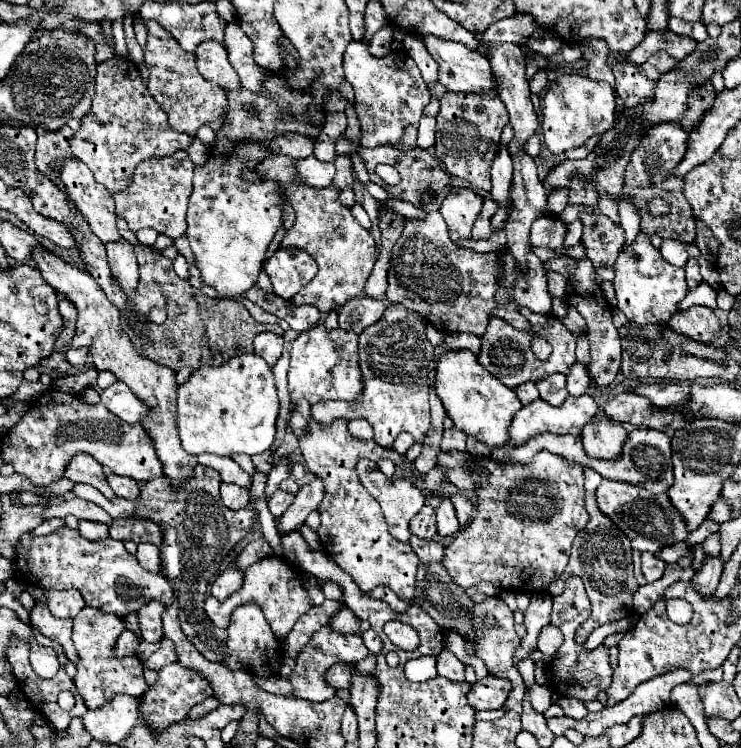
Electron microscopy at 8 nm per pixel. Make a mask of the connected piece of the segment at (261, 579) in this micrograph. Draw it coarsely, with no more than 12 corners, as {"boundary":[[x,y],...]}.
{"boundary":[[269,557],[245,569],[227,601],[205,599],[205,613],[227,629],[243,603],[257,603],[285,639],[313,607],[301,571]]}

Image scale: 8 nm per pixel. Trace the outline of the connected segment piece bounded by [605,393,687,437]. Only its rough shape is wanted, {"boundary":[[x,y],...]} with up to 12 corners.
{"boundary":[[619,393],[605,405],[617,423],[655,427],[673,437],[687,419],[657,411],[647,397]]}

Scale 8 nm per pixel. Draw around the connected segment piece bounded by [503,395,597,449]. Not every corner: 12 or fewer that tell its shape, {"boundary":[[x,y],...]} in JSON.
{"boundary":[[591,395],[567,397],[561,407],[543,399],[511,419],[515,449],[531,437],[579,435],[597,415]]}

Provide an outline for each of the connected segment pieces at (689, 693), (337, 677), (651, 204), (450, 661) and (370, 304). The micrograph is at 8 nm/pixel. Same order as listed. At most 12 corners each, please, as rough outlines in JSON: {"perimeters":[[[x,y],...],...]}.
{"perimeters":[[[679,685],[671,703],[695,729],[707,727],[697,685]],[[347,663],[329,667],[323,677],[331,687],[347,689],[351,667]],[[661,197],[647,201],[651,215],[667,215],[671,205]],[[449,649],[437,655],[437,673],[465,681],[465,665]],[[357,297],[339,307],[339,327],[361,333],[385,311],[381,299]]]}

